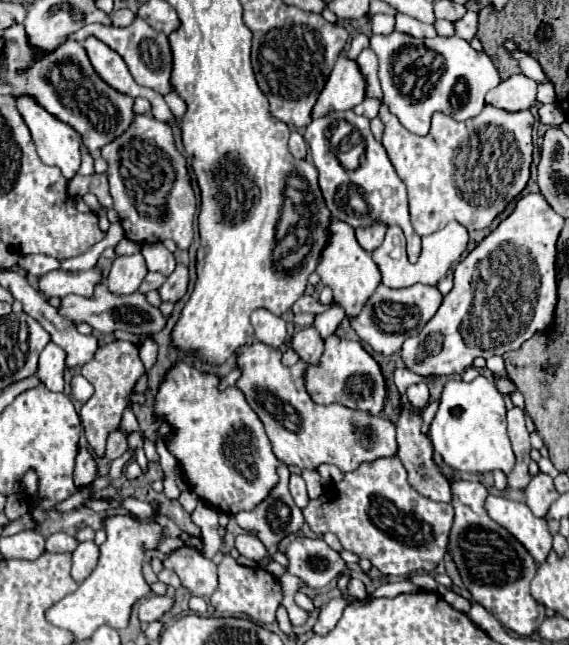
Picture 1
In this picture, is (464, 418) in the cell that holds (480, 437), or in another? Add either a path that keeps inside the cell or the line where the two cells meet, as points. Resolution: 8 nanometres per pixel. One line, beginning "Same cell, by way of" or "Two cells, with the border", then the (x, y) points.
Same cell, by way of (469, 429)

